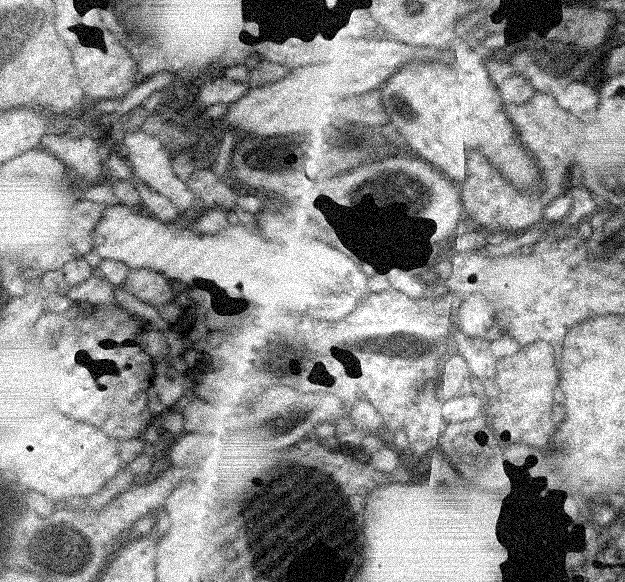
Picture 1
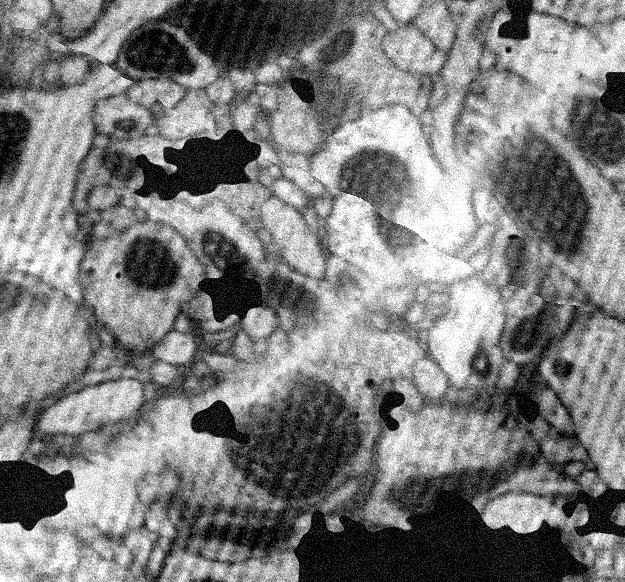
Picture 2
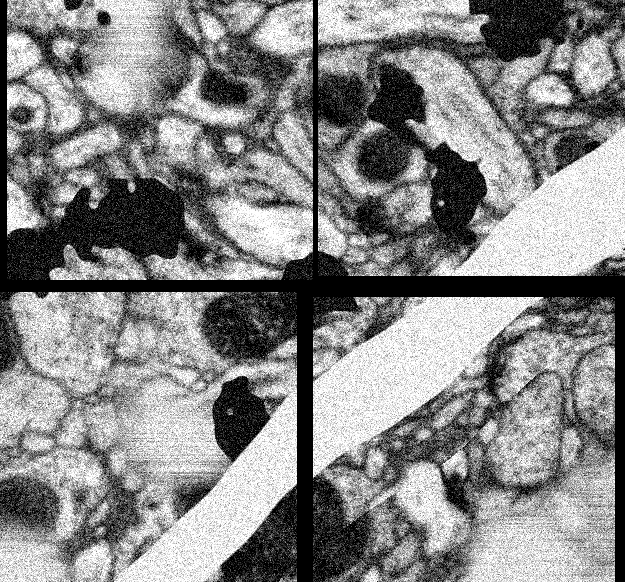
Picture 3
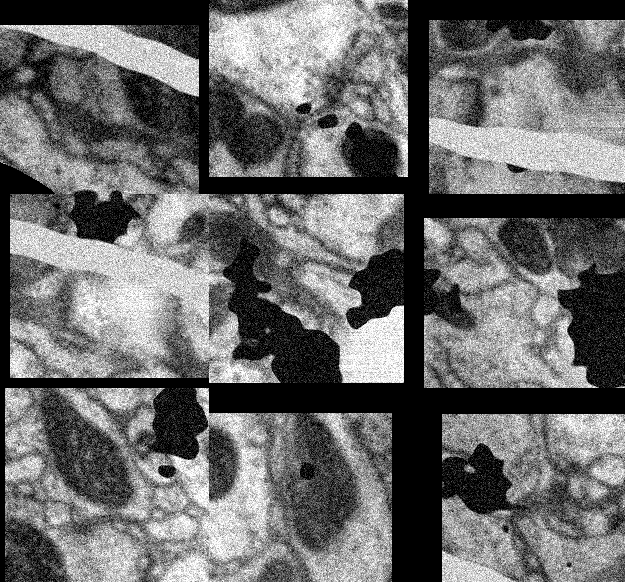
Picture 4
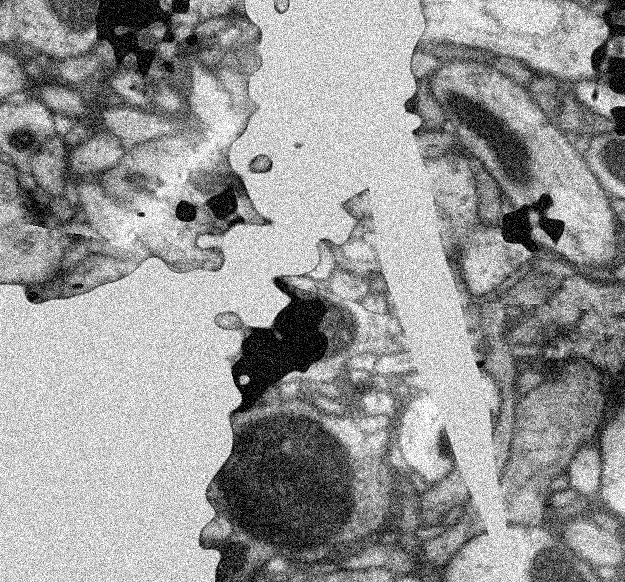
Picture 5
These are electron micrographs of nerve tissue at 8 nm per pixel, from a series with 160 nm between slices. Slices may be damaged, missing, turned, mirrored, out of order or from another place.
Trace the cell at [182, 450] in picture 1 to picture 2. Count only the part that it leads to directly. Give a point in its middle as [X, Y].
[259, 321]

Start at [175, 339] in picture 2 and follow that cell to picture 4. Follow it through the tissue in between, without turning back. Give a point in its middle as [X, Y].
[610, 471]

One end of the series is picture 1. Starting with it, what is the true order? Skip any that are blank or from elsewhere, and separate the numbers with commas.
1, 3, 5, 4, 2

